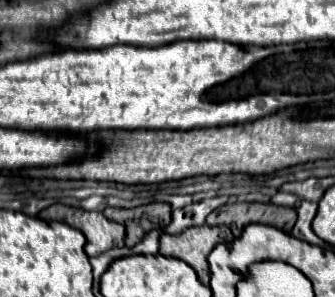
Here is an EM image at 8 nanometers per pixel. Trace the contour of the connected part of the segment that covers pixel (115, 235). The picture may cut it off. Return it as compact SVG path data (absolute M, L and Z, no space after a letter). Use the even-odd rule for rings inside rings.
M61 205L61 209L57 209L57 219L79 229L87 237L85 253L89 257L101 255L103 251L109 251L113 247L123 247L125 227L109 221L99 211L83 211L77 207Z

